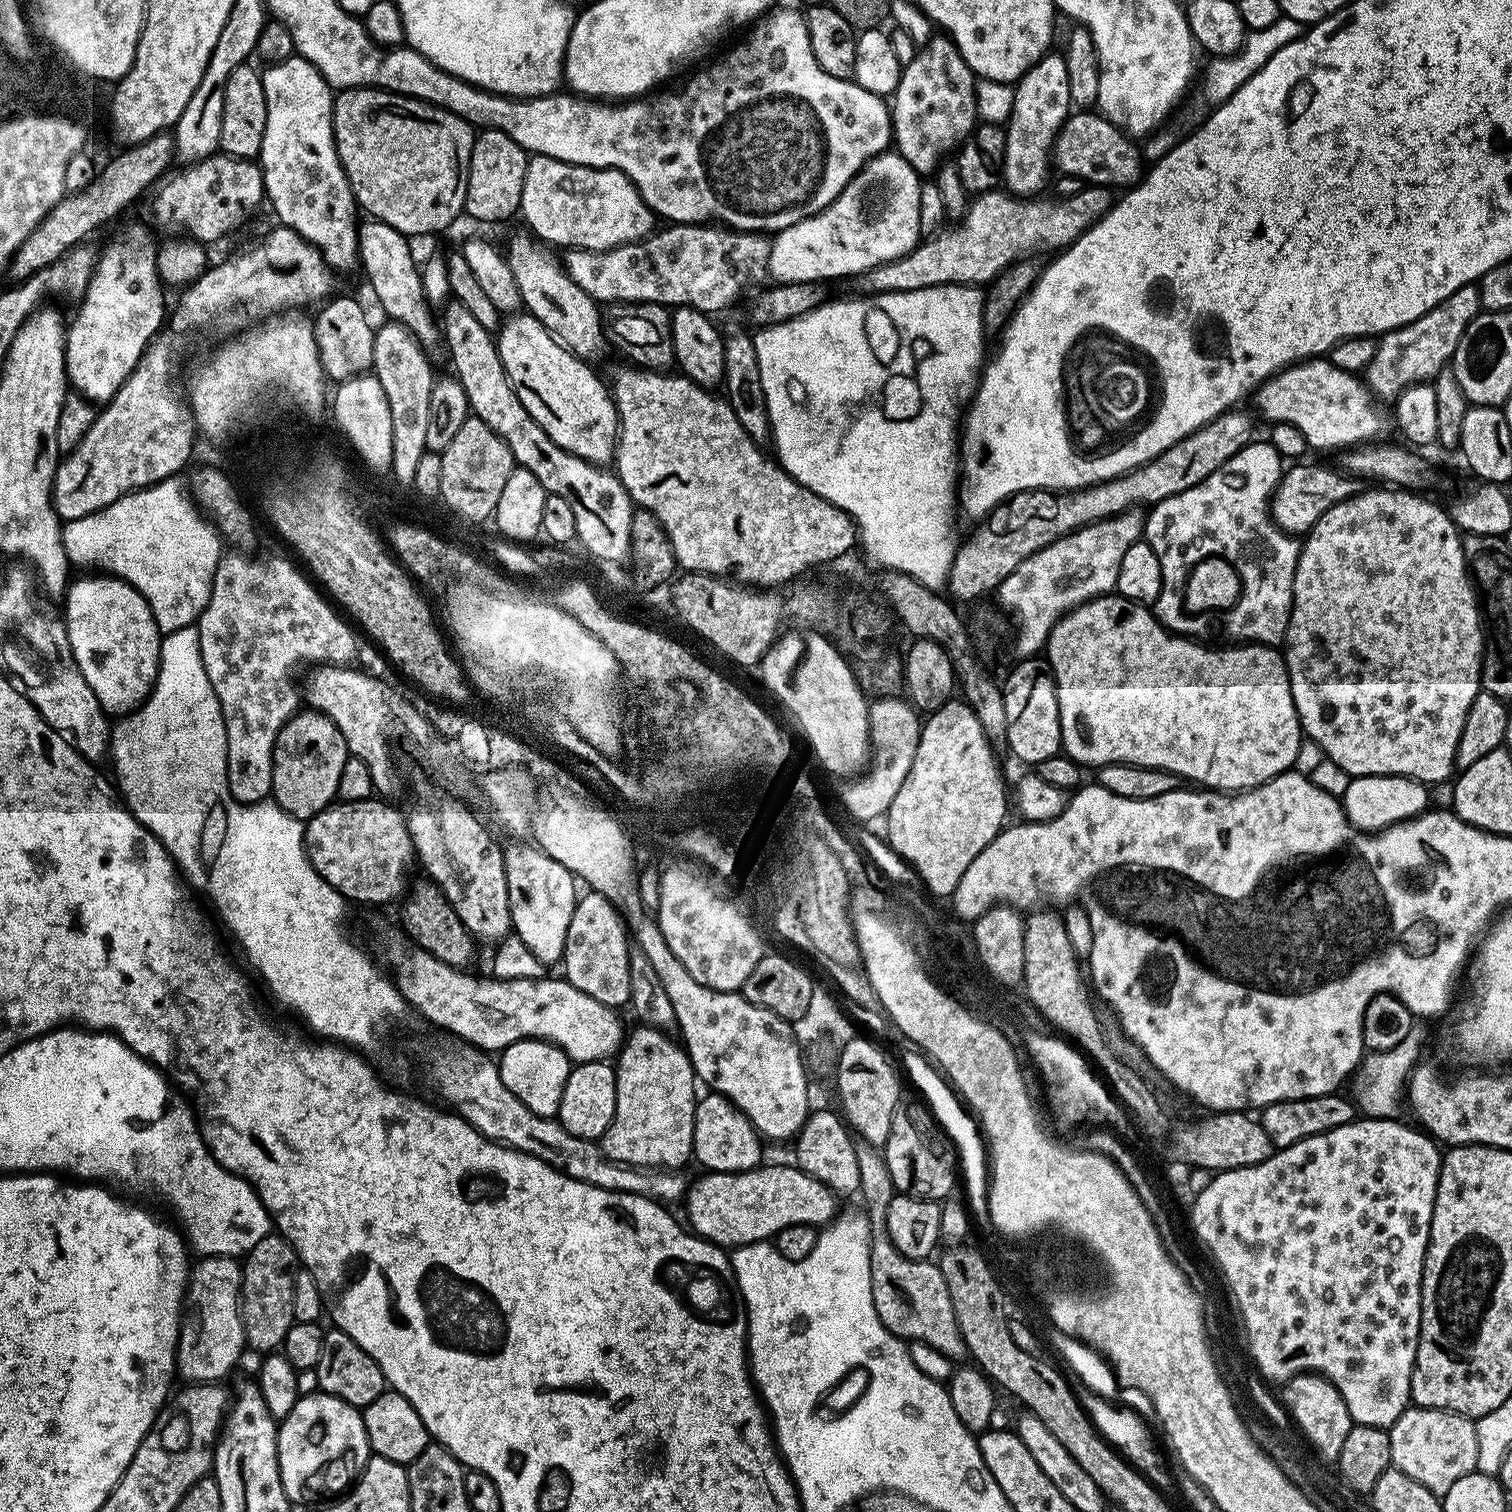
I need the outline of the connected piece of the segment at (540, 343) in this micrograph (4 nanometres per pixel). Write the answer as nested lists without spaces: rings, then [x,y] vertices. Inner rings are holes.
[[[512,314],[505,320],[508,321],[501,326],[500,332],[498,328],[496,345],[502,366],[514,386],[514,394],[518,394],[518,402],[526,406],[530,418],[534,418],[534,422],[538,422],[538,426],[542,426],[552,441],[562,446],[562,450],[588,460],[591,464],[607,465],[613,459],[618,439],[616,404],[612,400],[609,385],[601,377],[600,381],[584,365],[587,363],[581,357],[575,356],[555,336],[549,334],[546,326],[538,322],[538,318],[527,314]]]

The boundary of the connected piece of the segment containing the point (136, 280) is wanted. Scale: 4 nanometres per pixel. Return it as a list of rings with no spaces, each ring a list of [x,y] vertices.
[[[132,224],[129,228],[122,229],[120,237],[110,241],[105,246],[104,253],[99,253],[84,299],[79,301],[80,310],[67,325],[64,361],[68,371],[68,383],[79,395],[91,400],[93,405],[103,406],[114,398],[114,394],[118,394],[122,382],[130,378],[130,374],[143,358],[144,351],[148,349],[150,341],[159,333],[156,331],[166,324],[165,289],[156,272],[157,249],[157,241],[152,241],[146,225]]]

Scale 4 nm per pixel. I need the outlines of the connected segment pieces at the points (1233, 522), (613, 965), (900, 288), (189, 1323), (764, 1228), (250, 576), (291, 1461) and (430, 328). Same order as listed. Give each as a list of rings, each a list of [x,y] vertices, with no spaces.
[[[1270,442],[1247,444],[1210,478],[1174,494],[1147,509],[1143,539],[1158,554],[1162,566],[1162,590],[1154,615],[1170,632],[1200,638],[1204,616],[1188,608],[1184,587],[1196,588],[1203,576],[1226,567],[1236,579],[1236,601],[1224,616],[1224,632],[1236,642],[1283,645],[1292,613],[1292,587],[1301,541],[1284,532],[1272,519],[1269,503],[1281,480],[1282,457]]]
[[[588,890],[577,899],[574,918],[564,947],[563,979],[569,980],[582,994],[619,1009],[628,1004],[630,994],[630,932],[620,912],[606,897]]]
[[[1102,184],[1081,186],[1074,194],[1060,196],[1056,200],[1040,200],[1041,198],[1025,198],[1014,196],[1007,190],[981,192],[969,203],[963,216],[955,221],[953,228],[944,226],[935,234],[921,239],[913,251],[899,256],[885,264],[874,266],[869,272],[862,272],[858,277],[861,293],[879,294],[882,292],[909,292],[919,288],[929,288],[939,284],[970,284],[984,286],[996,279],[1005,268],[1025,258],[1031,252],[1040,252],[1043,248],[1063,250],[1074,243],[1092,224],[1097,224],[1105,216],[1114,203],[1109,189]]]
[[[206,1256],[197,1259],[188,1274],[188,1290],[180,1322],[176,1347],[179,1379],[193,1384],[227,1381],[232,1367],[246,1352],[244,1327],[240,1317],[240,1274],[242,1264],[230,1256]]]
[[[768,1164],[751,1168],[748,1172],[710,1172],[689,1183],[687,1193],[682,1201],[682,1207],[688,1211],[687,1223],[691,1231],[703,1236],[711,1244],[718,1244],[728,1250],[735,1250],[742,1244],[758,1244],[771,1241],[786,1226],[810,1224],[813,1226],[827,1226],[836,1219],[837,1193],[827,1188],[818,1178],[806,1174],[802,1169],[788,1164]]]
[[[228,550],[221,555],[214,570],[209,602],[195,627],[200,635],[202,666],[206,666],[206,678],[210,678],[210,686],[214,686],[218,706],[224,715],[228,739],[228,789],[238,802],[256,804],[269,799],[274,742],[284,723],[296,715],[302,704],[298,680],[292,677],[296,667],[323,663],[351,665],[356,656],[356,636],[352,633],[353,625],[343,615],[340,617],[327,599],[324,601],[320,597],[321,589],[290,561],[280,556],[248,555],[252,554],[244,550]]]
[[[319,1390],[313,1392],[311,1396],[301,1396],[287,1418],[279,1421],[276,1437],[282,1486],[286,1490],[289,1501],[292,1502],[316,1500],[319,1496],[331,1497],[333,1494],[343,1493],[364,1471],[364,1465],[367,1464],[370,1455],[361,1409],[342,1402],[342,1398],[328,1396]]]
[[[365,219],[359,225],[360,229],[360,262],[359,267],[364,268],[368,275],[368,284],[376,295],[378,303],[384,307],[384,312],[389,321],[406,326],[414,334],[414,338],[426,350],[432,350],[435,344],[439,345],[442,340],[442,328],[432,317],[433,305],[429,304],[422,278],[418,260],[412,257],[412,248],[409,237],[403,236],[394,226],[386,226],[381,220]]]

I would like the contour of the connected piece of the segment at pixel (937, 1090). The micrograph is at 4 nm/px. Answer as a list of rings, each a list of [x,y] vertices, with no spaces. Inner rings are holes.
[[[919,1050],[908,1051],[912,1052],[905,1054],[904,1068],[908,1071],[909,1078],[916,1083],[917,1090],[928,1099],[928,1104],[932,1107],[937,1122],[944,1127],[943,1135],[952,1141],[958,1153],[958,1164],[962,1169],[963,1183],[965,1180],[969,1190],[976,1192],[976,1197],[972,1200],[973,1206],[980,1210],[987,1209],[986,1177],[989,1175],[990,1168],[986,1163],[986,1144],[982,1139],[981,1129],[978,1127],[977,1121],[970,1115],[969,1109],[962,1103],[961,1097],[954,1091],[951,1083],[934,1067],[933,1061]]]

